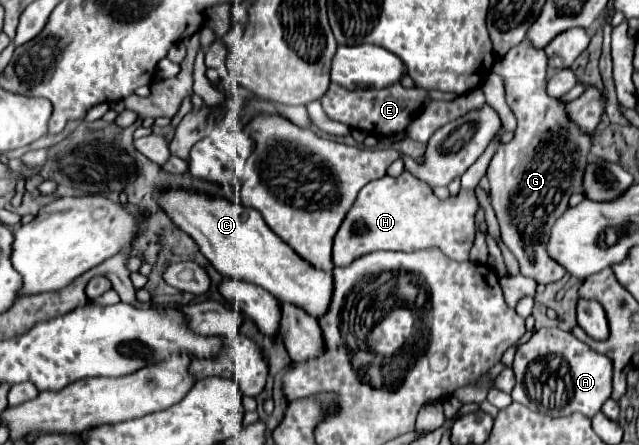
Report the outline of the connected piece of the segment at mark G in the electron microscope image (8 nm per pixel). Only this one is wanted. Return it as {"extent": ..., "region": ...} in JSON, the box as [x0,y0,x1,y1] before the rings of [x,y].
{"extent":[488,39,592,283],"region":[[[526,39],[518,45],[512,47],[506,57],[498,63],[494,63],[494,71],[504,77],[504,87],[506,87],[506,103],[514,111],[518,119],[518,127],[514,131],[514,139],[502,147],[498,147],[496,155],[490,161],[488,167],[488,181],[490,181],[490,199],[492,207],[496,211],[498,223],[500,223],[500,233],[504,245],[514,253],[514,257],[520,263],[520,273],[526,277],[536,279],[538,283],[552,283],[558,281],[566,269],[560,263],[554,263],[550,255],[546,255],[546,239],[550,237],[550,227],[556,223],[556,219],[568,209],[570,195],[578,189],[582,191],[582,175],[588,165],[588,155],[592,147],[592,133],[582,135],[570,119],[566,119],[566,103],[560,99],[554,99],[546,93],[546,69],[548,69],[548,59],[544,51],[538,51],[526,43]]]}

